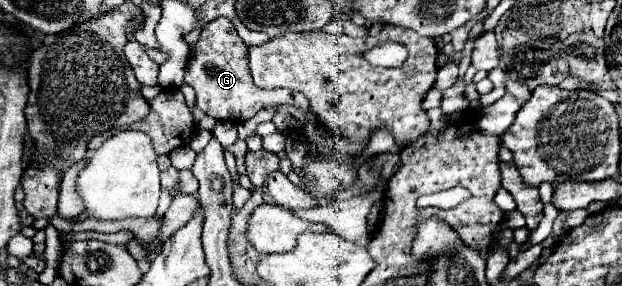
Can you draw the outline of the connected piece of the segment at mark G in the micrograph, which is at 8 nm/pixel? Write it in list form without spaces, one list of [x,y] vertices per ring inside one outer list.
[[[217,18],[203,28],[199,42],[193,48],[193,54],[187,62],[185,82],[195,90],[197,108],[201,108],[207,116],[213,116],[215,120],[229,120],[241,124],[253,118],[261,108],[291,104],[305,114],[307,122],[317,122],[317,116],[313,116],[313,110],[309,108],[309,100],[301,92],[285,90],[285,88],[261,90],[253,84],[249,64],[247,64],[247,46],[239,38],[229,18]]]

